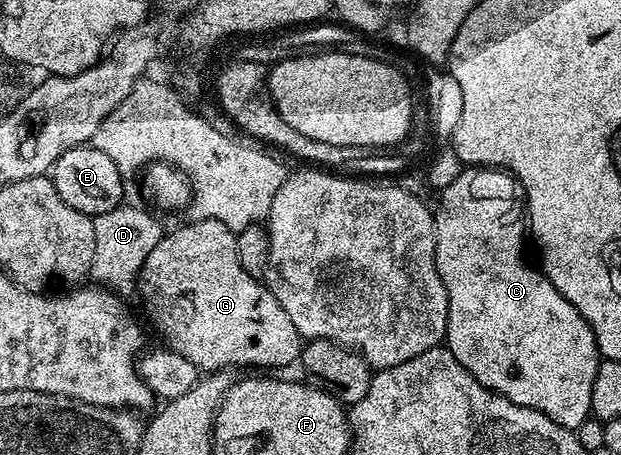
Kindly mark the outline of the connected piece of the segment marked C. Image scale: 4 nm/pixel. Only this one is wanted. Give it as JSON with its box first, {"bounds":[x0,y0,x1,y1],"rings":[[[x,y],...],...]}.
{"bounds":[434,168,602,432],"rings":[[[464,168],[449,187],[439,191],[438,196],[440,196],[440,207],[435,207],[434,210],[436,267],[442,276],[442,284],[446,284],[448,289],[448,332],[446,335],[448,350],[454,356],[454,360],[458,360],[458,364],[462,364],[462,368],[466,368],[466,372],[473,374],[487,390],[493,390],[494,393],[508,398],[514,404],[534,408],[538,412],[550,416],[550,420],[554,420],[554,424],[565,426],[567,430],[574,432],[592,413],[590,392],[594,392],[594,376],[598,376],[598,368],[602,361],[600,349],[594,340],[594,332],[590,328],[590,324],[586,324],[586,320],[580,315],[578,308],[574,308],[574,304],[570,304],[570,300],[566,300],[566,296],[562,296],[562,292],[558,292],[558,288],[554,288],[554,284],[550,284],[548,277],[533,263],[532,267],[524,259],[526,203],[520,183],[511,174],[500,168]]]}

